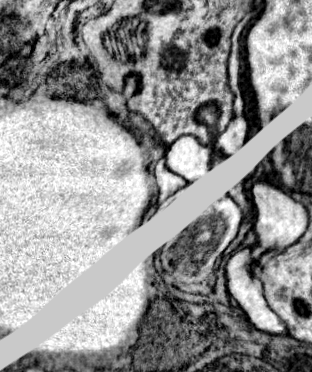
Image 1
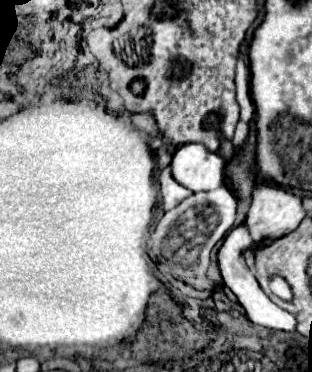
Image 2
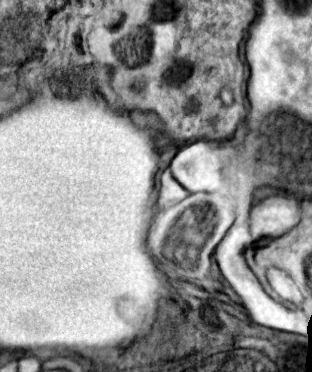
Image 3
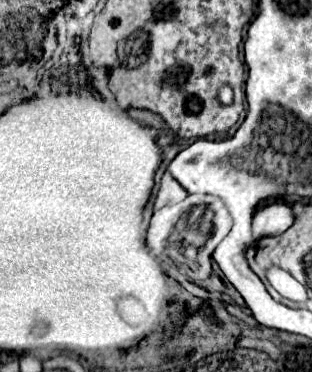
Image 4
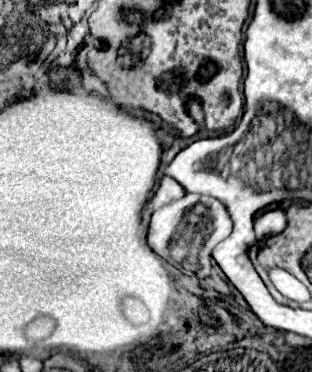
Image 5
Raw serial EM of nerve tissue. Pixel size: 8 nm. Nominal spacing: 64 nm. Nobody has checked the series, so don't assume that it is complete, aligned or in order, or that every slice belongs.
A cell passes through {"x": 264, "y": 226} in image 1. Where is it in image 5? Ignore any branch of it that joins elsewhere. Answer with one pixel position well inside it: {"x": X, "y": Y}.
{"x": 272, "y": 223}

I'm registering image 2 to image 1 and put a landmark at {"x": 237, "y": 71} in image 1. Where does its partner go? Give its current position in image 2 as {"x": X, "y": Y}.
{"x": 243, "y": 79}

